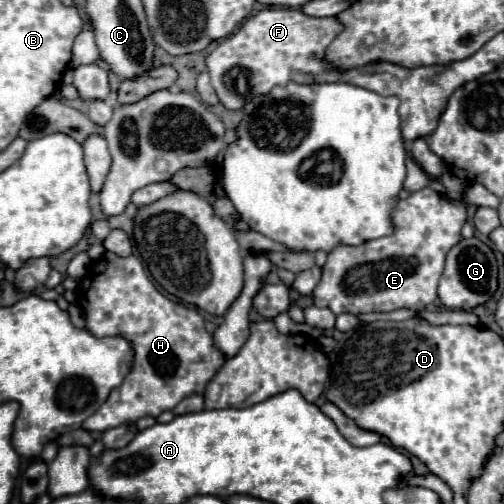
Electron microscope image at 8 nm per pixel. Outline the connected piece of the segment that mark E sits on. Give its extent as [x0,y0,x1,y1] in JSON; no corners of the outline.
[312,187,466,313]

